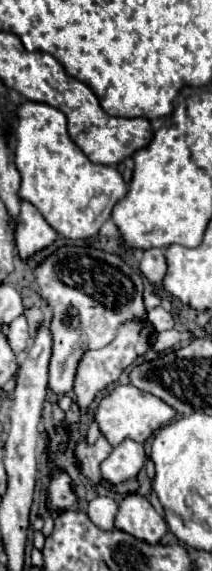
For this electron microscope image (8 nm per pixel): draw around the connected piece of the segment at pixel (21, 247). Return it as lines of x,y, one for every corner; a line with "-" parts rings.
27,201
21,203
21,213
17,217
17,251
23,261
27,261
31,255
43,251
51,243
55,243
57,231
43,219
43,215

